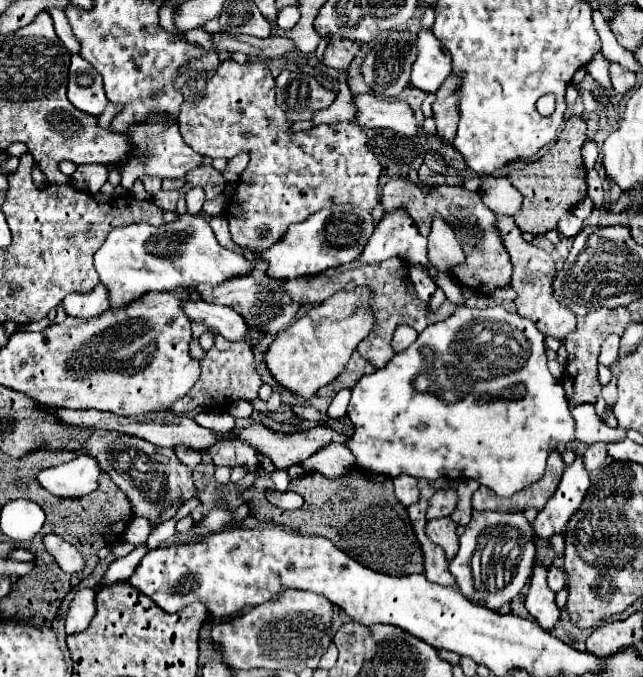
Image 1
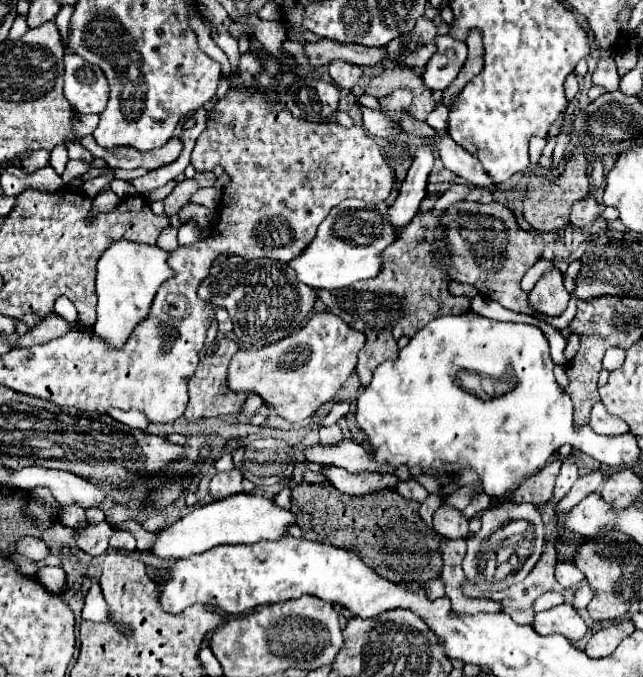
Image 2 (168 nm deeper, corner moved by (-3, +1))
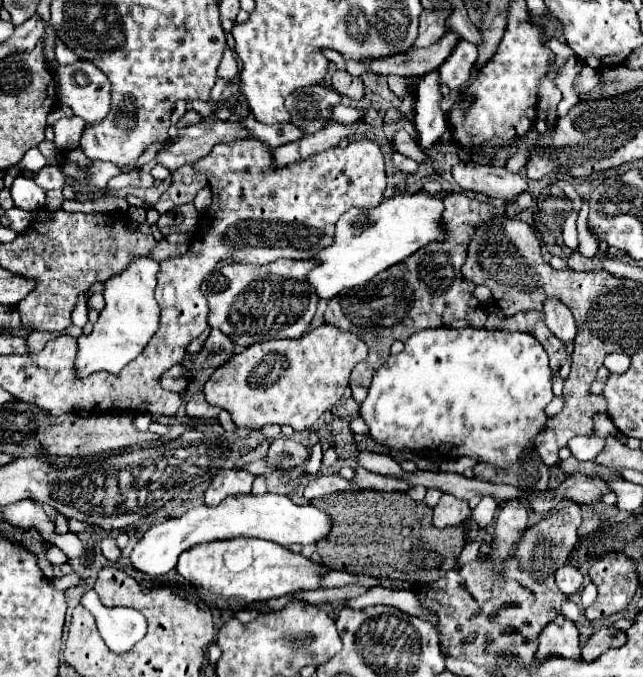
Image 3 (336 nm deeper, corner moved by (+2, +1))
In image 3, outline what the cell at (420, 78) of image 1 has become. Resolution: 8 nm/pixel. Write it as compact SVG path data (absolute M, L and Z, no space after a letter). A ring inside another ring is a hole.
M461 39L453 47L453 51L445 59L445 63L441 63L441 67L437 69L439 83L461 93L465 89L465 83L471 75L475 61L477 61L477 47L465 39Z

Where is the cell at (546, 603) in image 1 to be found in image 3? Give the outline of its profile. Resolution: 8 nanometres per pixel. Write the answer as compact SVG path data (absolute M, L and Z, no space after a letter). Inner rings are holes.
M557 615L539 633L539 647L535 657L545 659L545 655L565 655L571 659L581 659L579 651L581 649L577 625L571 619Z

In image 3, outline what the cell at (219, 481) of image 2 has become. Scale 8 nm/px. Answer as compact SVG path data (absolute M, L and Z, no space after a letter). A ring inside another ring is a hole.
M221 469L215 479L211 481L209 489L205 491L205 505L219 505L227 495L235 493L249 493L251 483L253 483L251 473L235 471L235 469Z

